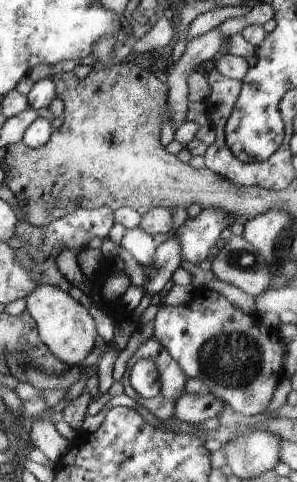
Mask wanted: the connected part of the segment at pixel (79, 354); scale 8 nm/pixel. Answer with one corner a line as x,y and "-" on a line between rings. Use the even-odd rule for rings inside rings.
41,284
34,289
26,298
26,312
34,319
39,337
50,352
63,363
71,368
80,365
81,361
93,351
97,343
97,329
95,321
89,315
89,311
77,303
63,288
49,284

